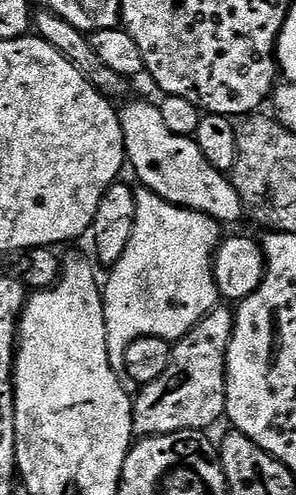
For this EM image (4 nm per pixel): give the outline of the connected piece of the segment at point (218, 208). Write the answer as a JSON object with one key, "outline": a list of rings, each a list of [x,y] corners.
{"outline":[[[128,103],[119,108],[118,114],[124,130],[127,166],[136,170],[147,190],[179,207],[209,215],[221,225],[238,222],[240,215],[242,219],[240,194],[231,178],[206,161],[195,138],[172,133],[163,123],[163,113],[156,103]]]}

